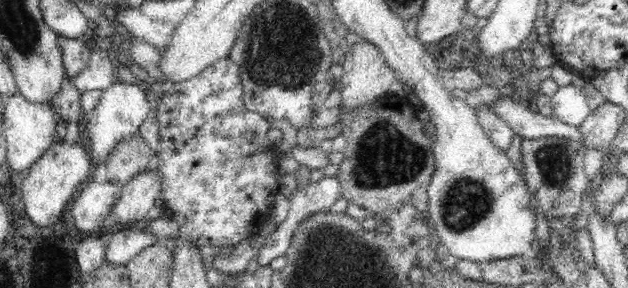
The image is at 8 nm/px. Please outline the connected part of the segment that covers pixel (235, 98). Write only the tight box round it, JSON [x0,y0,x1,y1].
[157,59,282,248]

